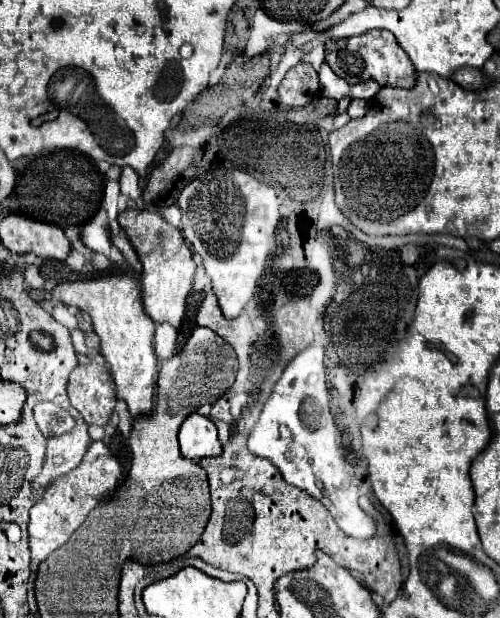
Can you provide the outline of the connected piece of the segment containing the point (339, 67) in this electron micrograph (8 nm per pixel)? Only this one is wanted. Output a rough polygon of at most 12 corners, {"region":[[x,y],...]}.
{"region":[[390,31],[326,43],[348,83],[412,87],[416,71]]}

